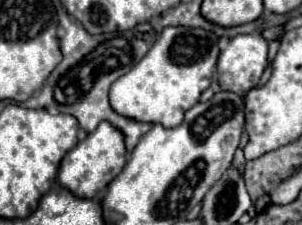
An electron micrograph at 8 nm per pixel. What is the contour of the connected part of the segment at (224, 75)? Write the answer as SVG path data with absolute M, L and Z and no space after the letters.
M240 34L222 50L216 64L216 78L222 90L244 94L262 76L268 64L268 44L260 34Z

